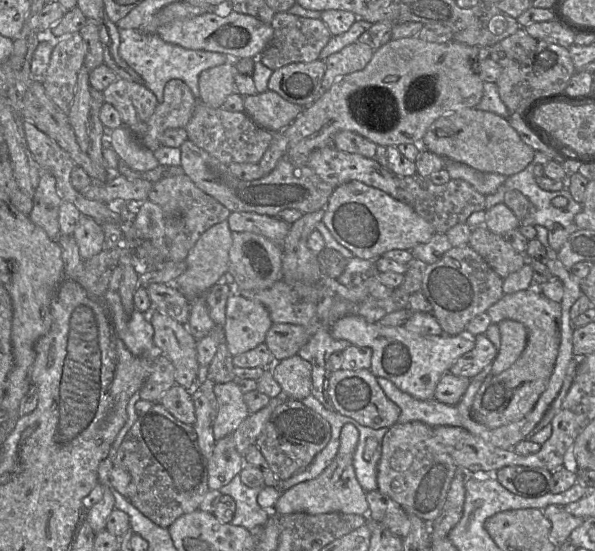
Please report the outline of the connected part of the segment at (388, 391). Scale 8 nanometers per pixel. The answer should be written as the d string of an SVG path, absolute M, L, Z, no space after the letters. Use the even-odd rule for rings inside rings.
M377 377L377 382L385 395L400 408L398 424L420 421L431 427L462 425L457 406L447 405L436 399L416 399L382 377Z

